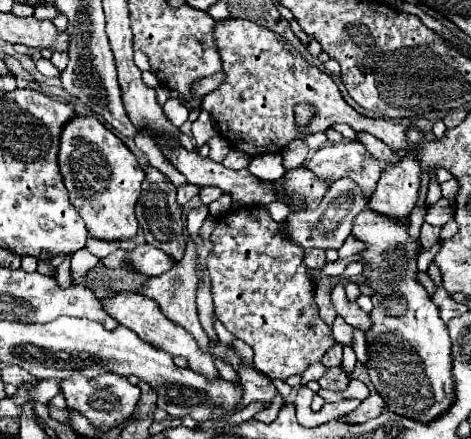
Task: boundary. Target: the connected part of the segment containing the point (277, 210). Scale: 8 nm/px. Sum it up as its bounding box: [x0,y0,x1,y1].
[267,202,290,222]

